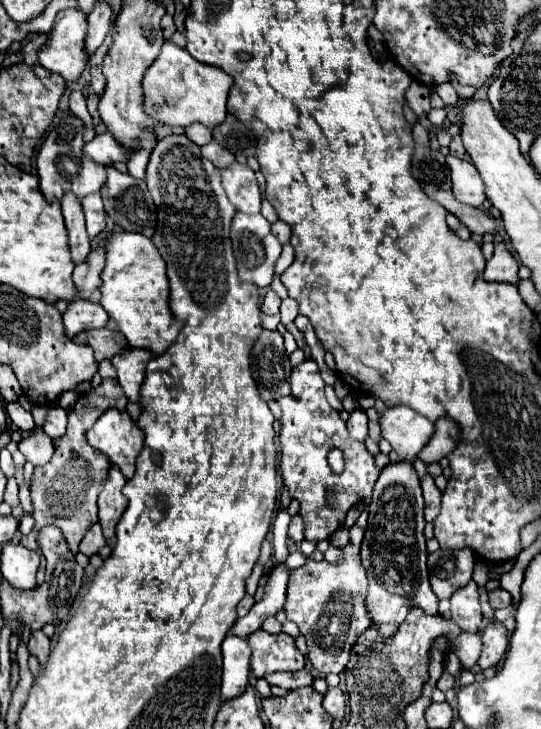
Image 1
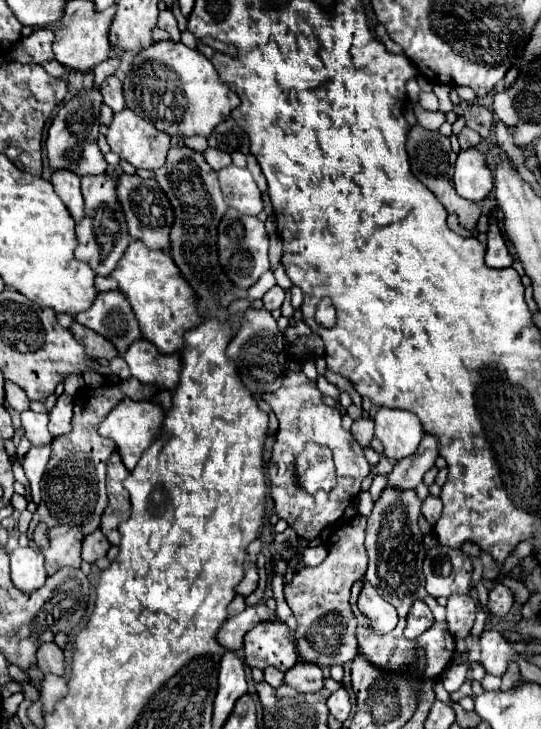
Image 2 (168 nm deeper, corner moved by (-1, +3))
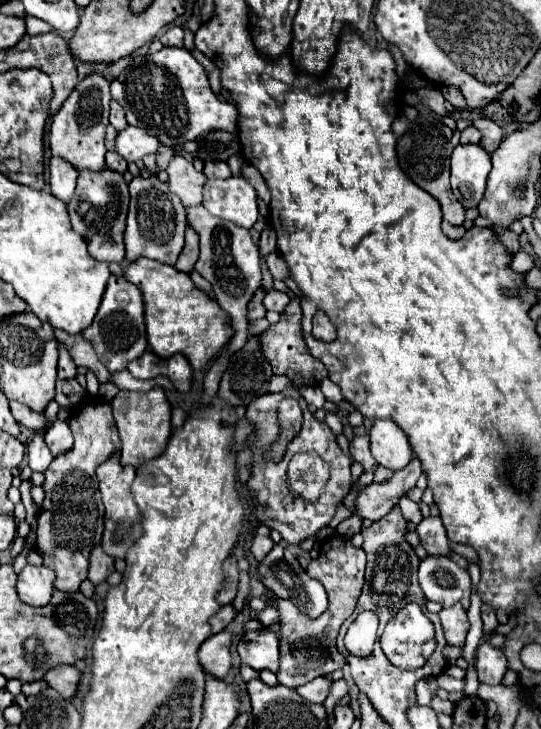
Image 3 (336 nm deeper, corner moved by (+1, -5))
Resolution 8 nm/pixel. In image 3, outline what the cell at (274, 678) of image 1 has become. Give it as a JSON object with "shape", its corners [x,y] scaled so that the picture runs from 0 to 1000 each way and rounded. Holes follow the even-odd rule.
{"shape":[[[584,930],[562,941],[551,941],[547,949],[569,960],[569,963],[599,963],[603,955],[606,955],[606,947],[610,947],[610,933],[606,930]]]}

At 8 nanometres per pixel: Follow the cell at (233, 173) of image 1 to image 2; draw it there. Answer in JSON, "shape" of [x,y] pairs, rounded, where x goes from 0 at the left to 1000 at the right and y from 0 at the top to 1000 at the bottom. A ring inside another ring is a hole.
{"shape":[[[425,225],[403,236],[403,250],[414,266],[414,274],[425,285],[436,285],[447,294],[470,294],[470,296],[484,291],[481,261],[462,233]]]}

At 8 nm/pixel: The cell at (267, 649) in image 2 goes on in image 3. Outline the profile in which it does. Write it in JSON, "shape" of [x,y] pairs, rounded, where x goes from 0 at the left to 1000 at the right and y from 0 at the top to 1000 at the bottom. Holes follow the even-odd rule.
{"shape":[[[495,861],[455,867],[440,881],[440,897],[444,905],[470,919],[499,919],[510,925],[518,914],[518,878]]]}

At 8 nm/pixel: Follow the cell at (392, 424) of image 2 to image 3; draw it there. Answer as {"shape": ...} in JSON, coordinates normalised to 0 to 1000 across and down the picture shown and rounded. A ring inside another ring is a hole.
{"shape":[[[717,573],[695,576],[680,595],[684,595],[684,617],[699,636],[721,645],[739,645],[762,631],[765,620],[754,606],[754,598],[732,579]]]}

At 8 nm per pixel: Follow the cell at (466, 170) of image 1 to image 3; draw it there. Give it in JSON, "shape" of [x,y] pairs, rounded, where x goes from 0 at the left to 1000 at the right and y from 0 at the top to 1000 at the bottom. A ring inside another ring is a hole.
{"shape":[[[843,200],[832,217],[835,266],[865,288],[880,285],[895,269],[898,247],[906,239],[906,211],[887,200]]]}

